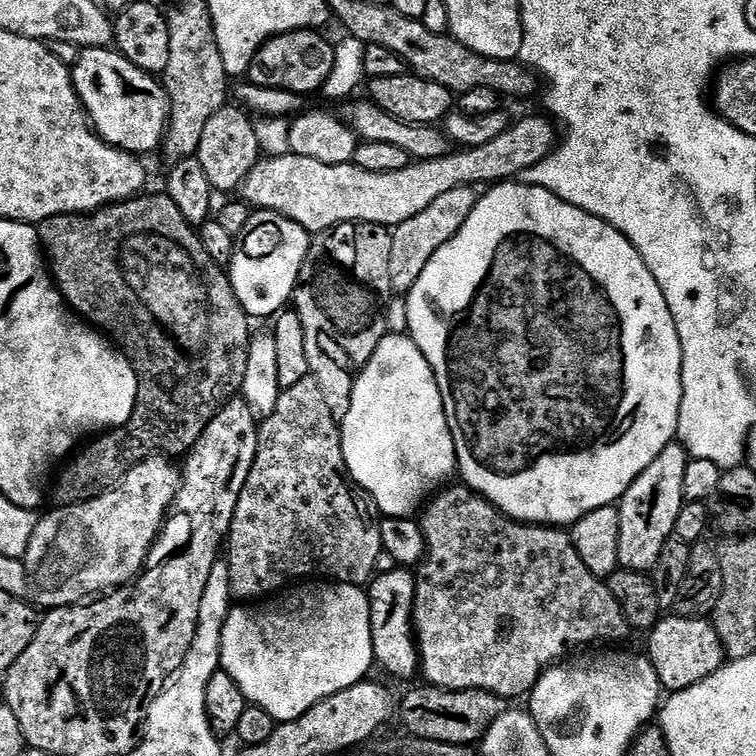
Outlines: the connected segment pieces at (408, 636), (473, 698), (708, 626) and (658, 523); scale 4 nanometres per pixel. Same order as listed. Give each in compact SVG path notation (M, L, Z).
M397 566L391 572L381 572L367 585L370 602L370 630L372 631L372 655L396 680L412 680L420 672L420 649L414 635L412 605L416 585L411 571Z
M423 686L408 692L404 701L398 704L398 720L409 728L411 735L418 740L433 740L475 745L484 739L490 726L506 711L506 704L501 697L482 690L446 690Z
M665 615L647 633L648 661L660 679L660 687L665 693L681 692L710 674L714 674L726 662L724 642L711 619L698 616Z
M673 442L650 462L650 466L626 490L626 494L618 502L620 509L620 537L618 538L618 558L620 567L628 568L632 572L651 573L652 567L658 562L658 554L662 554L662 546L673 539L678 522L678 514L686 503L682 490L682 478L686 478L686 466L690 457L687 449L679 442Z

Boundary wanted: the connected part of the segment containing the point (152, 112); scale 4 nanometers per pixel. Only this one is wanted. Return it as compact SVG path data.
M111 47L85 48L76 57L72 80L76 83L76 93L84 103L89 121L108 144L133 154L145 154L155 148L157 151L163 145L168 121L172 119L172 100L168 97L167 87L153 73L143 72Z

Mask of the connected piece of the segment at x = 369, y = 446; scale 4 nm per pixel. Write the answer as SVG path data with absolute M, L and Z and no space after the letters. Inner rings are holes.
M389 334L378 342L378 350L374 350L370 362L356 378L350 410L340 424L340 441L349 474L366 493L367 499L384 511L385 517L408 518L419 513L429 497L441 491L451 481L448 480L451 476L457 475L456 447L436 375L411 336Z

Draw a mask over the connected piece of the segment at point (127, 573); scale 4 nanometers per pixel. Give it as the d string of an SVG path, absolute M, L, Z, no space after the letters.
M164 454L149 456L141 464L133 466L124 475L124 481L112 491L105 492L103 496L95 496L93 500L88 500L84 504L53 507L53 512L41 515L37 519L30 546L22 559L28 571L31 595L36 595L35 603L41 609L51 610L79 605L97 594L104 594L133 583L144 571L148 553L152 551L152 545L156 543L156 537L164 527L164 521L176 501L182 483L181 469L176 469L171 463L175 464Z

